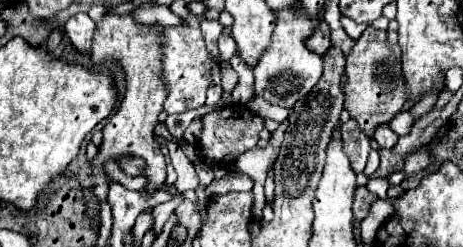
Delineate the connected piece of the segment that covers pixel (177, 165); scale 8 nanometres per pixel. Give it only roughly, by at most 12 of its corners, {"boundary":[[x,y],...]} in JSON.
{"boundary":[[164,137],[172,155],[172,165],[178,173],[176,191],[188,191],[198,187],[198,175],[184,151]]}

